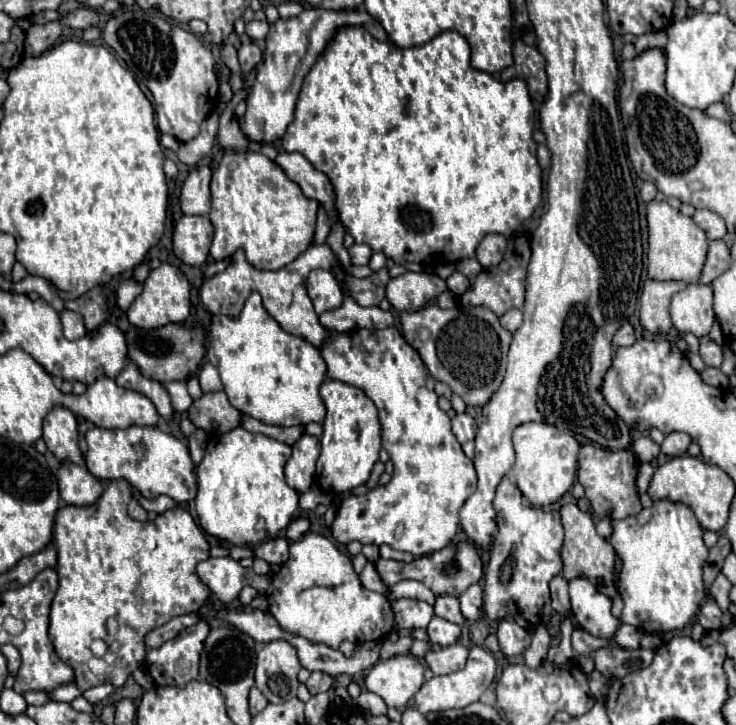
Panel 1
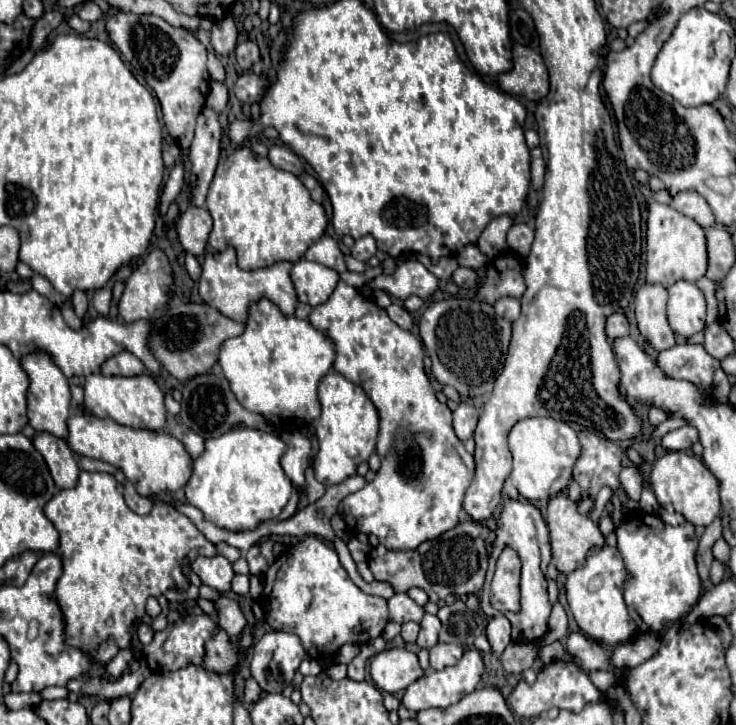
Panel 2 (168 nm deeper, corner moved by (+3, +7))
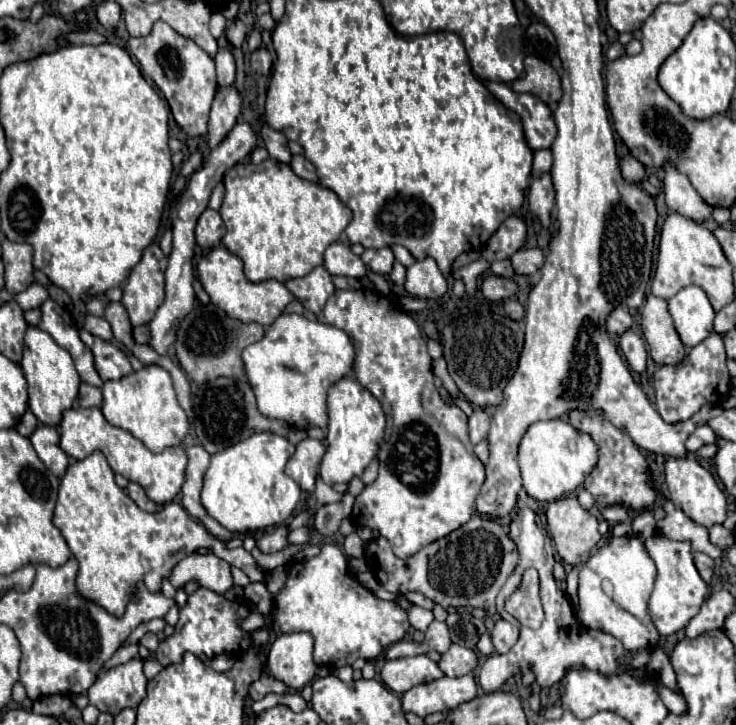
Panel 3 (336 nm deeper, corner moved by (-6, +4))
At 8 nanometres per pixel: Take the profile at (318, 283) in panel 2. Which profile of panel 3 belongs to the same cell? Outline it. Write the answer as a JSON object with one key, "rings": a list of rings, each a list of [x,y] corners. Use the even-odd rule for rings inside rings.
{"rings":[[[324,266],[314,268],[310,274],[302,276],[302,278],[292,278],[286,282],[288,290],[304,304],[306,310],[318,314],[326,300],[334,294],[334,282],[330,272]]]}

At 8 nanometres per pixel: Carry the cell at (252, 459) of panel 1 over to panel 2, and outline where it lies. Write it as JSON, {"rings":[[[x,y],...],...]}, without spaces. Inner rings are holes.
{"rings":[[[235,427],[227,435],[207,439],[205,451],[199,459],[193,461],[193,475],[185,485],[187,503],[201,509],[207,521],[229,531],[247,531],[247,529],[255,529],[261,521],[277,519],[277,515],[287,505],[293,493],[293,485],[279,465],[283,451],[285,451],[285,443],[279,437],[249,427]]]}

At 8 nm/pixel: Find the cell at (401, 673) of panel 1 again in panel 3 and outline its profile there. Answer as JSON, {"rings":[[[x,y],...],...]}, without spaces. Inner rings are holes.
{"rings":[[[408,656],[398,660],[386,660],[380,676],[390,690],[404,694],[418,684],[438,680],[442,676],[442,670],[428,656]]]}

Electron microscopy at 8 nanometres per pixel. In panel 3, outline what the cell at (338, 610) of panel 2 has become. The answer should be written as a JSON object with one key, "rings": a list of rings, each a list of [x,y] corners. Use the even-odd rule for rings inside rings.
{"rings":[[[324,544],[320,554],[288,566],[288,580],[274,602],[274,622],[282,632],[308,632],[314,636],[314,662],[330,668],[352,664],[356,658],[372,660],[406,634],[406,612],[396,602],[376,598],[348,570],[346,554],[336,544]]]}

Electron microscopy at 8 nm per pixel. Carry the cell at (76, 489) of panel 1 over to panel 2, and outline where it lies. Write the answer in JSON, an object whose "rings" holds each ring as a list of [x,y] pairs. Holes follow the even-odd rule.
{"rings":[[[37,433],[31,439],[33,447],[43,455],[49,473],[59,489],[63,487],[75,487],[75,475],[79,475],[79,467],[75,463],[73,451],[69,449],[65,439],[59,439],[51,433]]]}

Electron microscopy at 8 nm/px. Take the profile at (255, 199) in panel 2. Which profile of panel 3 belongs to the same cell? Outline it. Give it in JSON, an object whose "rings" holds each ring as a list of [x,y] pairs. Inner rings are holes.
{"rings":[[[264,160],[260,164],[240,162],[228,174],[224,174],[226,194],[220,206],[220,216],[226,224],[226,234],[222,244],[244,262],[244,274],[250,282],[260,282],[268,278],[276,278],[286,282],[290,278],[298,278],[314,270],[322,264],[322,254],[326,246],[336,242],[342,230],[352,220],[352,212],[338,200],[338,196],[328,190],[320,188],[320,184],[312,184],[304,178],[296,178],[288,164],[276,160]]]}

